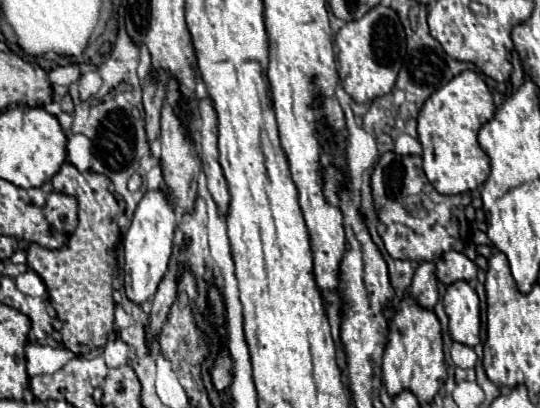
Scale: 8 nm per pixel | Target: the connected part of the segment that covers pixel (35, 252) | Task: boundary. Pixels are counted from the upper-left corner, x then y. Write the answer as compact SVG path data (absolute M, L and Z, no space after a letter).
M63 163L59 173L51 179L53 191L67 193L79 201L79 225L61 249L45 249L33 243L27 251L27 265L33 269L49 291L49 301L61 319L63 345L75 355L101 349L107 335L113 331L115 301L113 301L113 263L115 243L119 239L119 205L113 197L111 181L105 175L87 171L81 173L71 163Z

